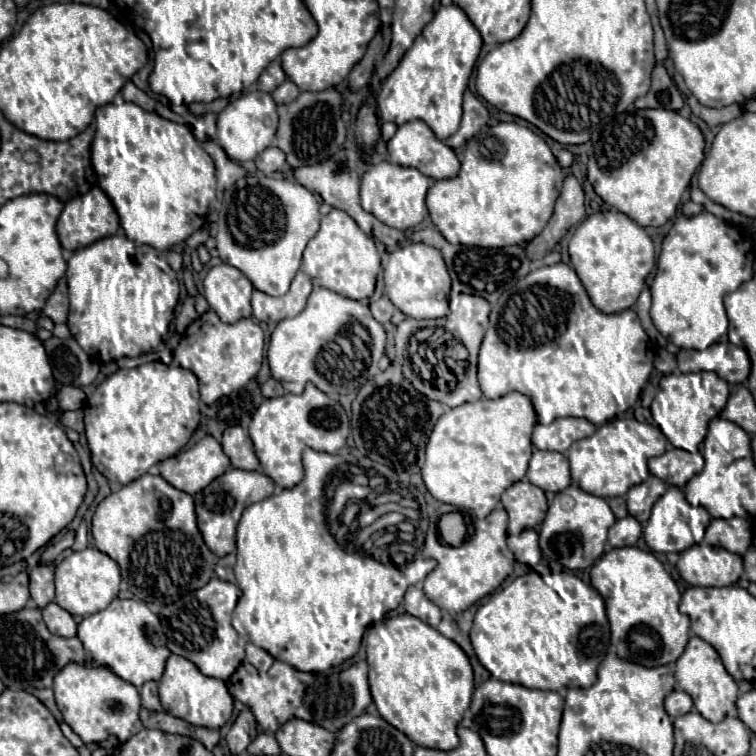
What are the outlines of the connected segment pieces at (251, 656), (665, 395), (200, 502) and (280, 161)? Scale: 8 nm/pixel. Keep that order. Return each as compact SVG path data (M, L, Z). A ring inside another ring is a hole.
M251 641L245 645L245 651L247 651L247 661L249 661L255 669L267 671L267 669L273 665L273 657L271 657L265 649L253 645Z
M671 373L659 381L659 391L651 403L651 415L673 447L697 453L705 439L709 421L719 413L711 405L711 393L707 393L701 385L701 373Z
M229 469L211 485L207 485L203 491L195 495L195 513L197 513L197 525L203 535L205 545L217 555L225 557L227 553L235 551L235 527L239 523L239 517L245 507L269 497L275 491L275 483L259 471L243 471L243 469Z
M267 147L267 149L255 159L255 165L257 165L257 169L263 171L265 175L271 175L271 173L279 171L279 169L285 165L283 151L277 149L277 147Z

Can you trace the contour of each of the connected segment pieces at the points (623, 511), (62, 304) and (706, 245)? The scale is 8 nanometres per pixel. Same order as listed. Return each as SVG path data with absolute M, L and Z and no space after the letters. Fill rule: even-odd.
M613 497L613 499L607 499L613 515L617 519L623 519L627 515L627 505L625 505L625 497Z
M59 281L55 293L47 299L43 313L53 319L53 323L67 323L69 315L69 299L67 299L67 283Z
M699 213L695 217L679 215L663 241L661 255L657 261L657 275L651 283L653 303L650 316L657 331L681 349L705 349L713 343L725 343L729 321L723 307L723 299L729 289L739 289L739 285L753 277L753 261L755 247L751 237L745 237L745 231L727 225L723 219L711 213Z

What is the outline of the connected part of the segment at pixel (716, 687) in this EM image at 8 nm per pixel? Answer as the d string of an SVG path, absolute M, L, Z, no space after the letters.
M695 635L689 639L683 655L675 663L675 679L677 679L677 685L685 693L691 695L695 709L699 713L703 713L705 719L709 719L713 723L719 723L727 715L731 715L731 717L737 715L735 701L739 697L739 687L737 687L735 679L725 671L719 653L709 643L705 643L703 639L699 639Z

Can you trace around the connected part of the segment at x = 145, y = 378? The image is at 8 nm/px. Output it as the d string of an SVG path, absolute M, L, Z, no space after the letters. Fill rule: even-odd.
M161 361L119 369L109 375L85 403L85 437L93 465L115 483L131 483L151 465L173 457L187 445L199 425L197 377Z

